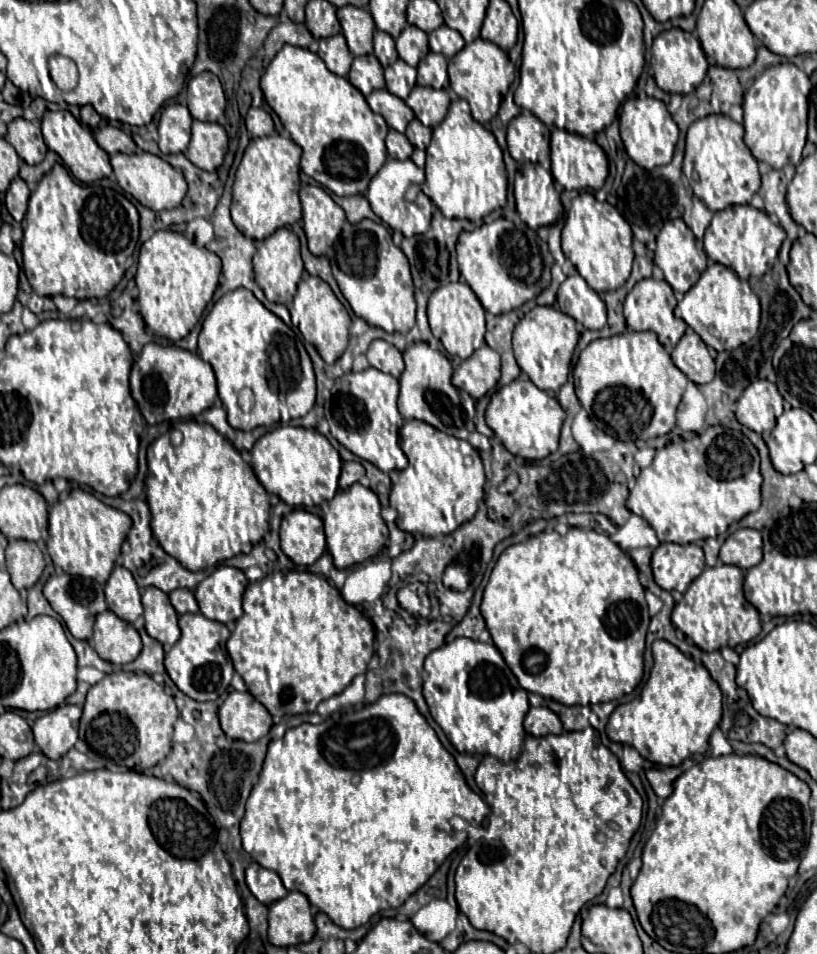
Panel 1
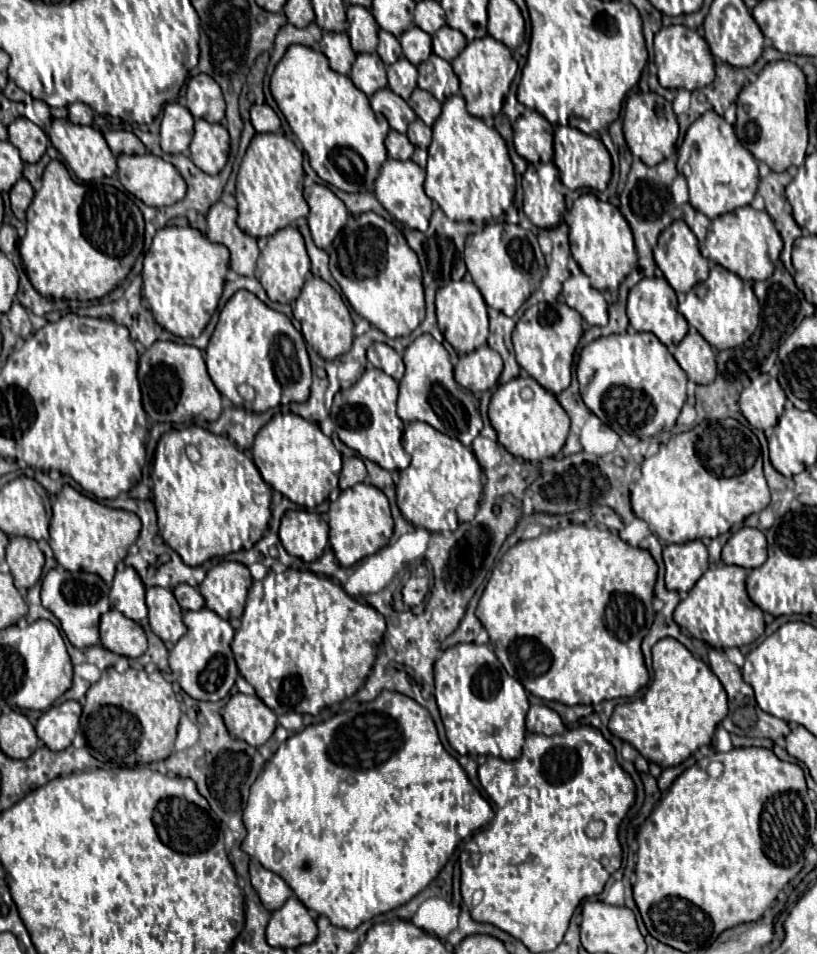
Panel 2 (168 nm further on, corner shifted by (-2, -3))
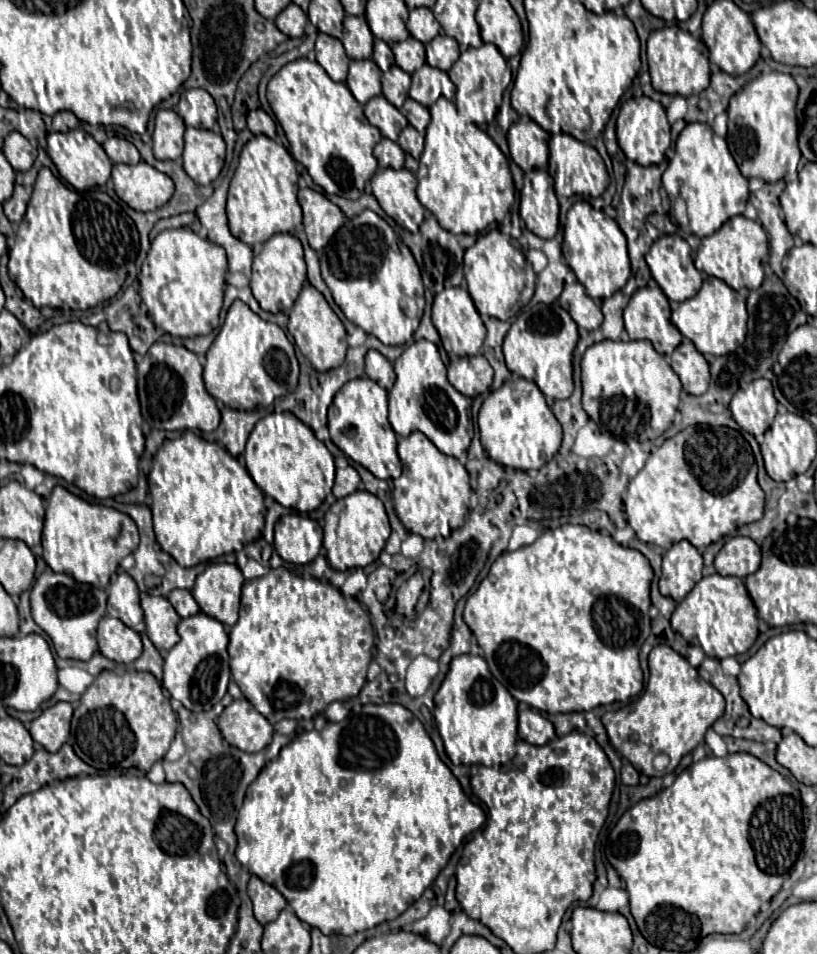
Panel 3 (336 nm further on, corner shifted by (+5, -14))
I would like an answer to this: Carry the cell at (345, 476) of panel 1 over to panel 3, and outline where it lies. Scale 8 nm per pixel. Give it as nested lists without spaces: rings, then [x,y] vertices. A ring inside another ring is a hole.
[[[353,466],[339,468],[335,474],[335,486],[333,486],[335,498],[343,498],[343,496],[355,492],[357,488],[361,488],[361,478],[359,478],[357,470]]]

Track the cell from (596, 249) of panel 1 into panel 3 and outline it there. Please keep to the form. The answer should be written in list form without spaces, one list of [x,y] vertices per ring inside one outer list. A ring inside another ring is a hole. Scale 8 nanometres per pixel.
[[[583,200],[575,202],[567,212],[563,256],[565,256],[567,264],[571,266],[571,270],[575,272],[577,280],[585,286],[587,294],[593,300],[597,300],[597,298],[603,300],[603,298],[609,298],[611,294],[623,290],[631,277],[627,240],[619,228],[619,224]]]

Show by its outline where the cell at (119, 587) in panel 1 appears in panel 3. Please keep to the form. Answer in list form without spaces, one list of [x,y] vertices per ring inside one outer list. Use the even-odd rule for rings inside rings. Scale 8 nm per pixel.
[[[119,572],[107,588],[107,614],[119,618],[129,628],[143,622],[143,610],[139,606],[139,588],[127,572]]]

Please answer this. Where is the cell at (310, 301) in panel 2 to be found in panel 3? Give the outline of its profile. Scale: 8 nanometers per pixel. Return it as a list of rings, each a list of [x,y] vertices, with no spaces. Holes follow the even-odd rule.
[[[309,282],[303,286],[299,298],[293,304],[293,310],[289,314],[289,332],[295,338],[295,344],[301,350],[301,354],[313,364],[315,370],[327,372],[343,364],[345,352],[347,352],[345,326],[339,320],[339,316],[331,310],[323,294],[319,294],[319,290],[315,290]]]

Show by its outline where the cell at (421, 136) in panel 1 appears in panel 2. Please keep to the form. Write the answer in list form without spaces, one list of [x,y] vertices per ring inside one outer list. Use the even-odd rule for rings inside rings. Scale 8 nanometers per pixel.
[[[416,119],[408,127],[408,139],[410,139],[410,143],[414,143],[420,149],[428,149],[428,145],[432,141],[432,129],[426,127],[420,119]]]

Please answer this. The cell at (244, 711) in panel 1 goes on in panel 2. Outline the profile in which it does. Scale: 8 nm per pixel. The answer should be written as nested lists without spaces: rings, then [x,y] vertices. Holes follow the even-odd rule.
[[[232,695],[222,709],[222,717],[230,735],[252,747],[264,745],[276,729],[276,715],[256,695]]]

